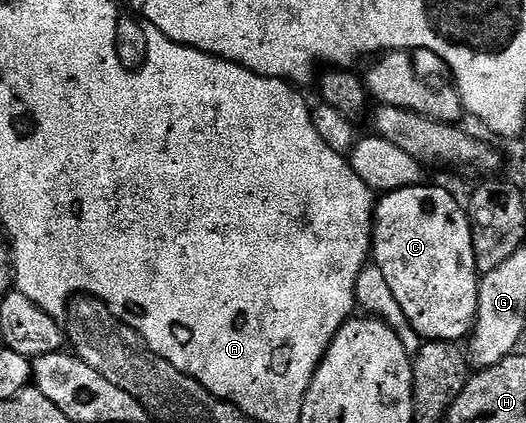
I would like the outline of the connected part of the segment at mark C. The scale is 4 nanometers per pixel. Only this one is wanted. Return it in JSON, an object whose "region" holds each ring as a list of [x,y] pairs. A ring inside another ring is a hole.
{"region":[[[421,183],[385,192],[374,208],[371,235],[373,264],[380,269],[391,286],[396,301],[413,329],[423,340],[459,342],[473,330],[479,305],[480,272],[474,259],[471,227],[465,206],[446,189]]]}

